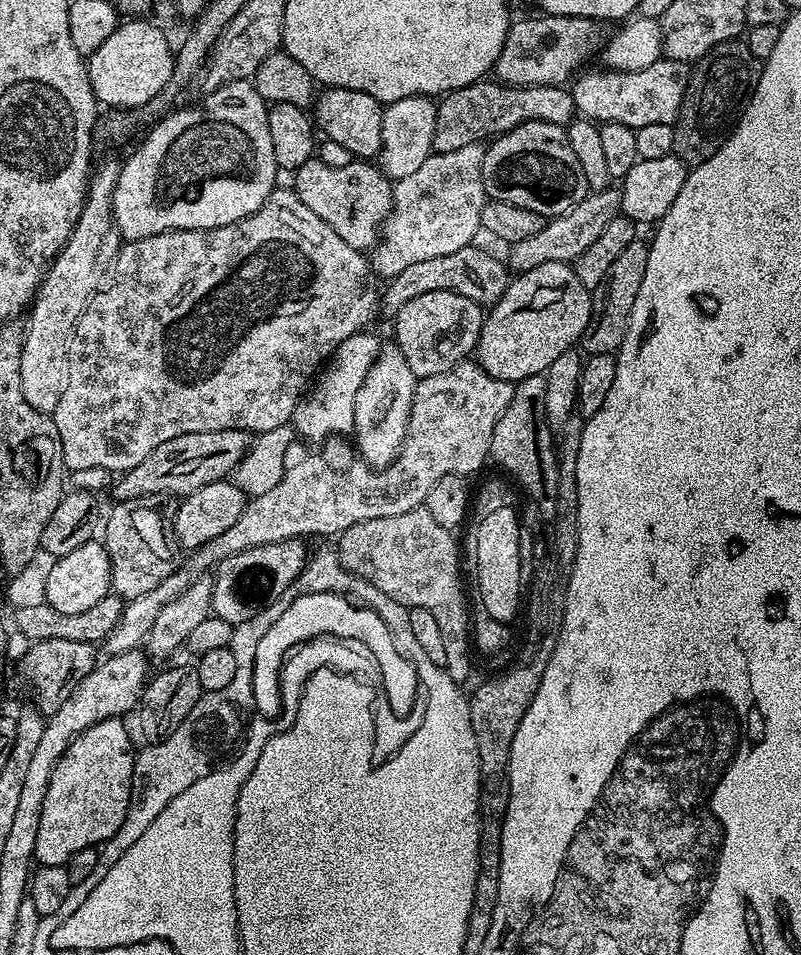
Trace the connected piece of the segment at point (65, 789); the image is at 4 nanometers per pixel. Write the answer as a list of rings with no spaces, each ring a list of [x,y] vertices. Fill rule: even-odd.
[[[120,718],[103,720],[85,732],[79,732],[69,742],[59,762],[53,766],[50,782],[46,786],[46,802],[42,802],[42,822],[38,822],[38,842],[34,842],[34,860],[37,865],[64,866],[78,850],[105,844],[116,833],[118,826],[122,826],[130,806],[132,771],[137,754],[137,749],[132,748],[132,736],[124,723]]]

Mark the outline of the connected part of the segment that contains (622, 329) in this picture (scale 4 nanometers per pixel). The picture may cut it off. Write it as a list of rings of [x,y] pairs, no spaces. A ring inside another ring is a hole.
[[[636,239],[633,244],[622,250],[622,254],[618,254],[618,258],[614,258],[614,266],[610,266],[610,270],[606,270],[606,278],[602,278],[600,285],[591,289],[592,321],[580,335],[579,343],[579,347],[588,356],[619,352],[622,342],[626,338],[630,310],[634,310],[634,298],[638,298],[642,277],[646,274],[647,257],[648,244],[643,239]]]

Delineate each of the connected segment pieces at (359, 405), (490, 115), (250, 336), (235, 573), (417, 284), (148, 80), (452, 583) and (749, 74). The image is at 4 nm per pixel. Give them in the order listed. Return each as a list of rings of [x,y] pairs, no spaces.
[[[385,343],[381,347],[380,353],[376,356],[376,361],[370,366],[370,374],[366,374],[366,382],[358,386],[358,394],[354,398],[354,426],[352,432],[354,447],[365,462],[372,468],[388,468],[396,461],[396,455],[400,453],[400,448],[404,445],[406,430],[410,422],[410,410],[414,402],[416,393],[417,378],[413,370],[410,370],[409,363],[403,357],[402,350],[395,343]]]
[[[501,82],[471,84],[447,93],[437,103],[433,152],[453,152],[462,146],[479,144],[510,131],[521,122],[541,120],[567,126],[577,115],[576,103],[567,87],[558,85],[530,85],[512,87]]]
[[[273,188],[270,198],[266,198],[257,212],[233,224],[206,230],[163,232],[150,238],[121,243],[120,253],[112,261],[110,279],[90,298],[72,332],[72,341],[68,344],[68,381],[64,384],[62,398],[58,398],[58,406],[50,414],[62,438],[65,469],[88,472],[91,468],[105,468],[108,472],[123,474],[138,466],[138,462],[142,462],[142,458],[147,458],[152,451],[158,450],[162,442],[178,438],[178,434],[202,434],[235,428],[259,434],[288,424],[295,417],[296,405],[305,395],[310,381],[321,371],[336,347],[354,333],[367,329],[372,315],[377,314],[377,293],[364,288],[368,276],[369,257],[334,234],[334,230],[330,230],[330,226],[326,226],[326,222],[322,222],[310,206],[302,203],[291,188]]]
[[[300,538],[263,544],[254,546],[250,550],[242,550],[238,554],[220,561],[212,580],[212,615],[235,626],[254,618],[254,614],[258,614],[263,608],[269,608],[273,602],[279,601],[280,595],[305,571],[310,552],[309,549],[304,549],[304,544],[305,541]]]
[[[471,244],[456,250],[452,254],[428,258],[406,266],[401,274],[394,276],[387,284],[388,288],[380,296],[380,308],[388,320],[396,317],[404,304],[416,296],[432,291],[453,291],[479,304],[484,308],[491,307],[500,300],[510,283],[510,272],[507,265],[488,251]]]
[[[128,18],[117,23],[114,34],[110,34],[110,38],[106,38],[106,42],[102,42],[102,46],[98,46],[98,50],[94,50],[91,56],[87,57],[88,81],[101,105],[109,104],[107,107],[112,110],[138,110],[143,104],[154,99],[170,82],[174,48],[173,45],[168,45],[163,30],[158,25],[151,24],[150,20]]]
[[[421,506],[406,510],[406,514],[370,518],[350,526],[338,537],[338,551],[339,564],[347,572],[370,582],[370,586],[378,586],[378,590],[390,594],[394,602],[434,614],[438,626],[442,626],[450,678],[463,685],[472,672],[474,644],[470,639],[470,604],[466,596],[464,600],[464,584],[460,581],[460,552],[452,536],[455,535],[449,529],[434,522],[428,508]]]
[[[743,39],[725,40],[714,46],[701,60],[691,65],[686,94],[682,98],[680,112],[676,115],[674,130],[674,155],[684,164],[695,166],[714,158],[718,150],[730,138],[732,131],[750,102],[758,86],[762,64],[750,54]]]

